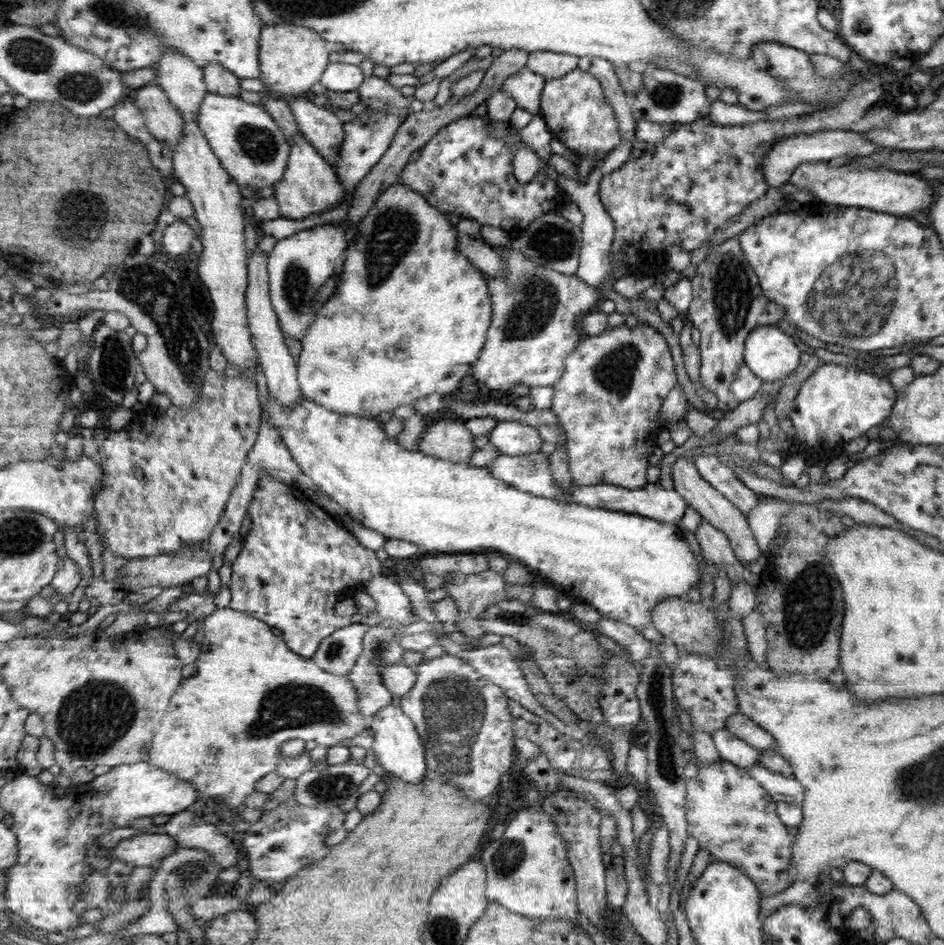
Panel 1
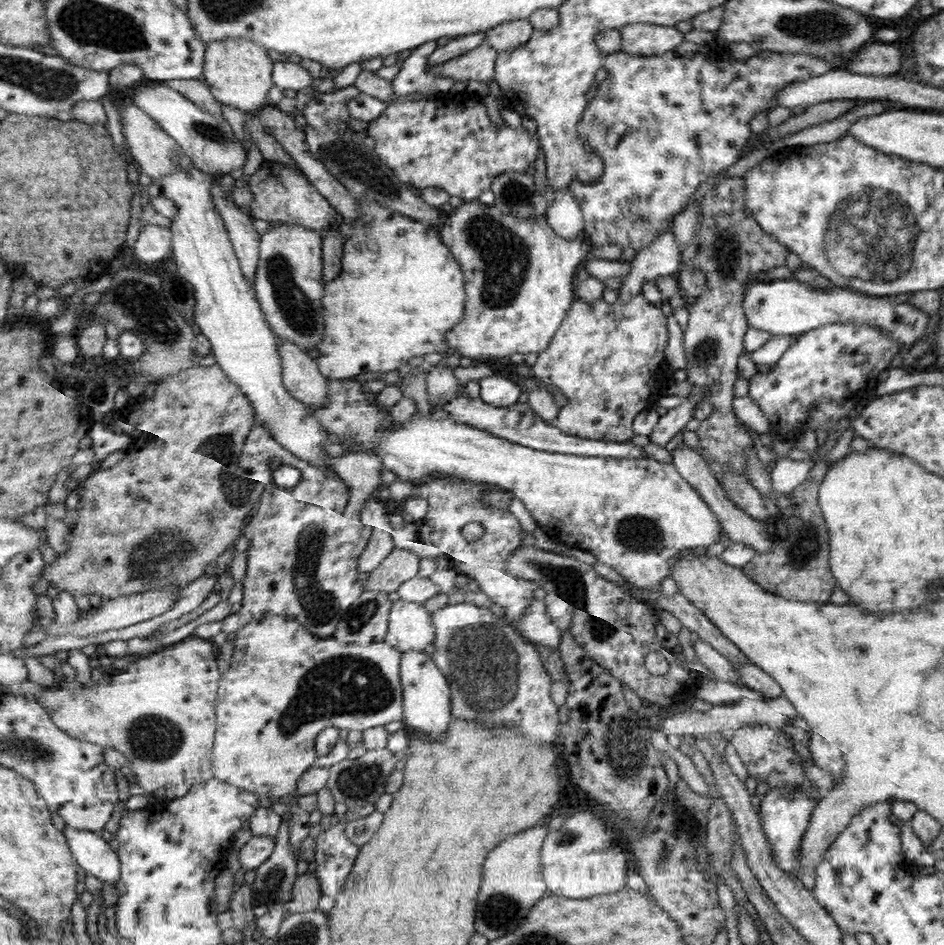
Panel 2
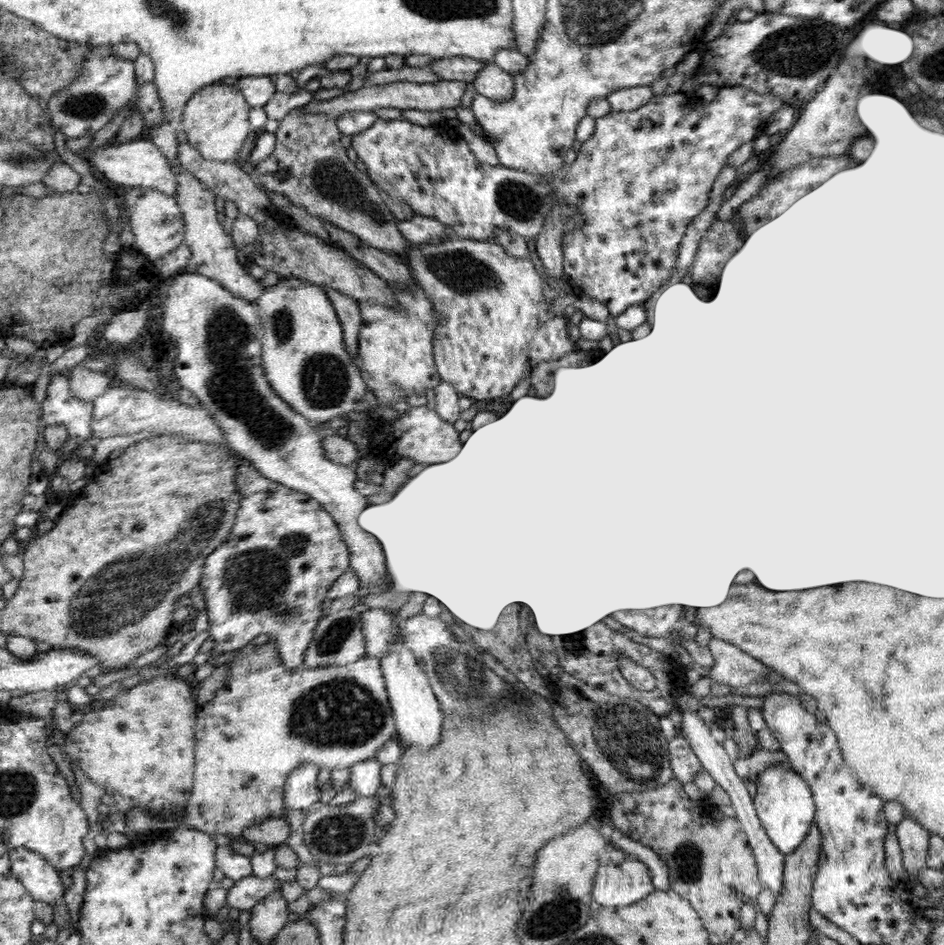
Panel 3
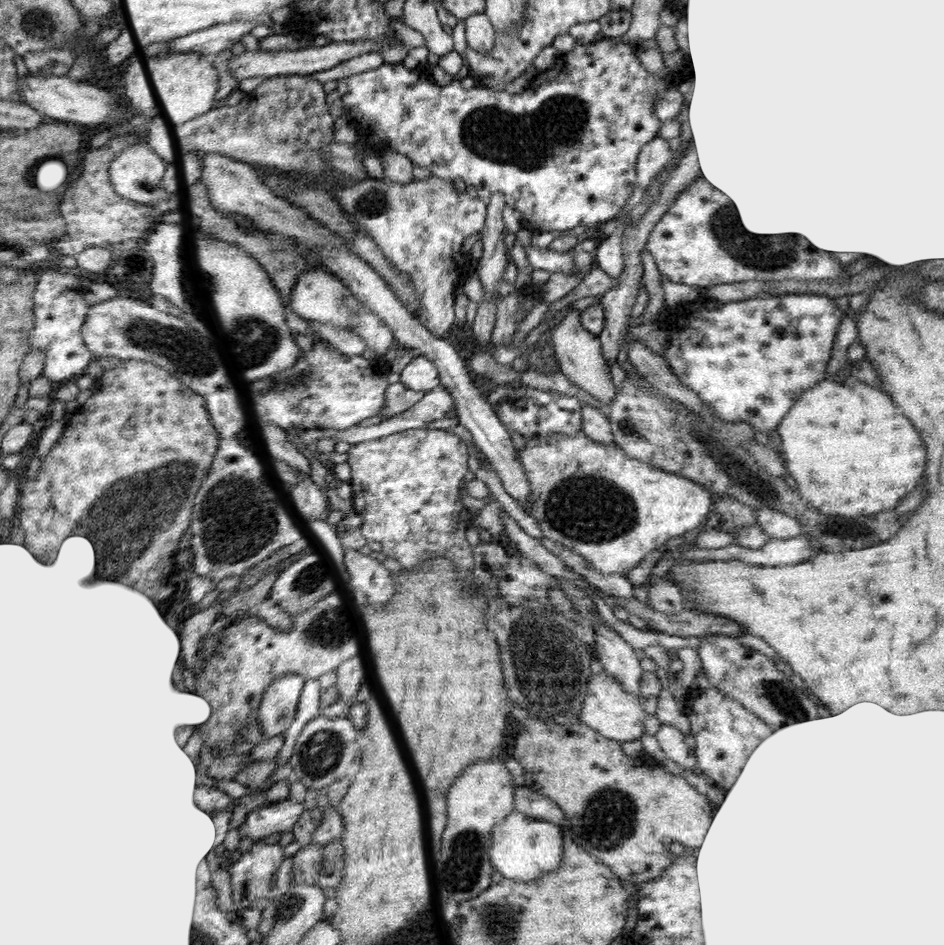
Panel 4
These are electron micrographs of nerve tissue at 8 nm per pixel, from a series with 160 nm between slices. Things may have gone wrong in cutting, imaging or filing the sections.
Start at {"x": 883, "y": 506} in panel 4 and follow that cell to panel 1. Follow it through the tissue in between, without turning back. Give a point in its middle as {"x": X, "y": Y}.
{"x": 912, "y": 621}

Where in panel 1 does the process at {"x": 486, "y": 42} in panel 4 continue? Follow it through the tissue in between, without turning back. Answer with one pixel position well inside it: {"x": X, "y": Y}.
{"x": 550, "y": 66}

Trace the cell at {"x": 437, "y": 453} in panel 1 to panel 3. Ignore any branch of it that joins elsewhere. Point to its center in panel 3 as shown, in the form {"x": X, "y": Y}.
{"x": 448, "y": 406}

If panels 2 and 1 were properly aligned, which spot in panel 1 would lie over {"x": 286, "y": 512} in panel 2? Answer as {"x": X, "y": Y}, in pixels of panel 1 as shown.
{"x": 262, "y": 525}

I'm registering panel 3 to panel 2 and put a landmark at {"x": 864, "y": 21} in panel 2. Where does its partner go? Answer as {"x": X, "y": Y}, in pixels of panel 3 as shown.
{"x": 829, "y": 34}

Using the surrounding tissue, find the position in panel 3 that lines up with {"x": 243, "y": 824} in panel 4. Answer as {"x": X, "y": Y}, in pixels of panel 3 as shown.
{"x": 248, "y": 883}

